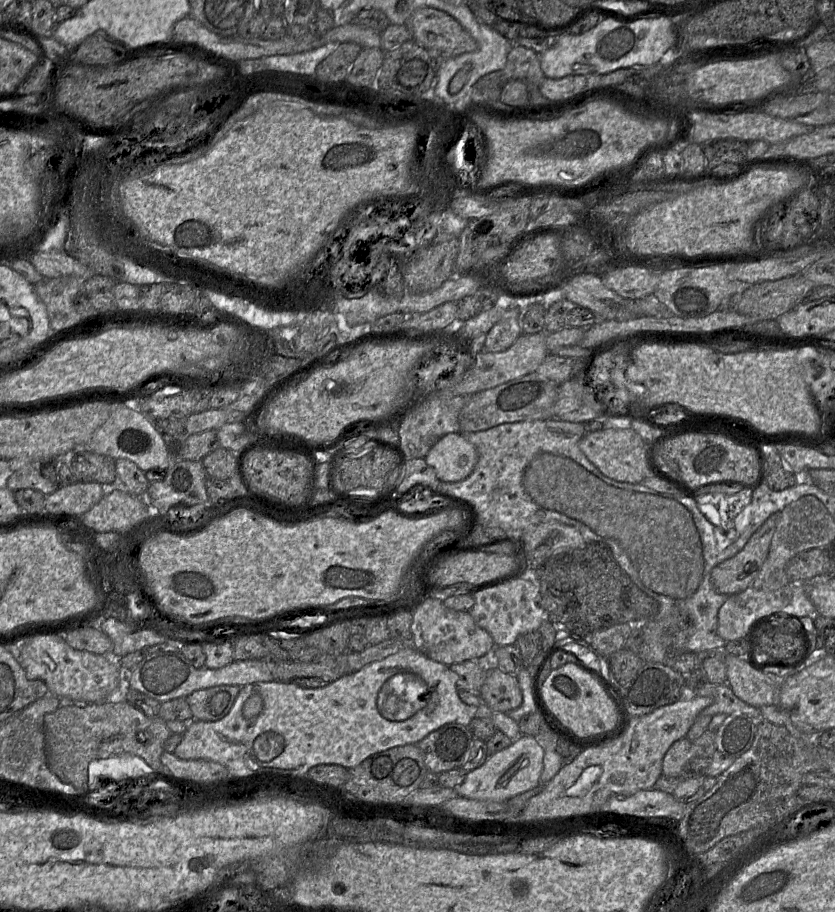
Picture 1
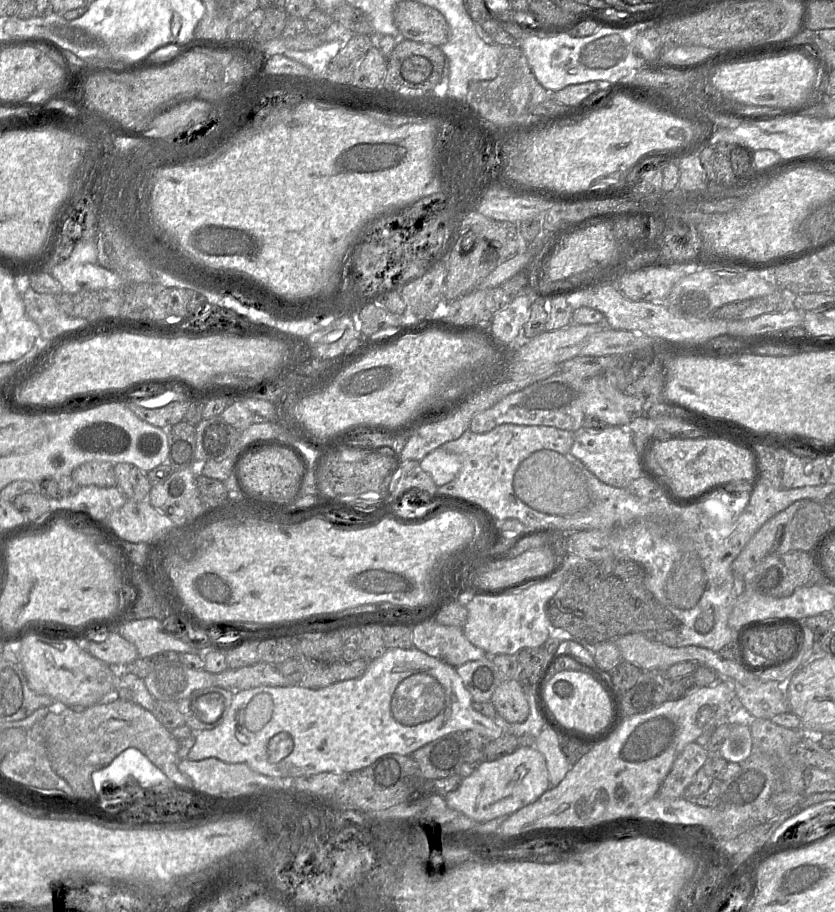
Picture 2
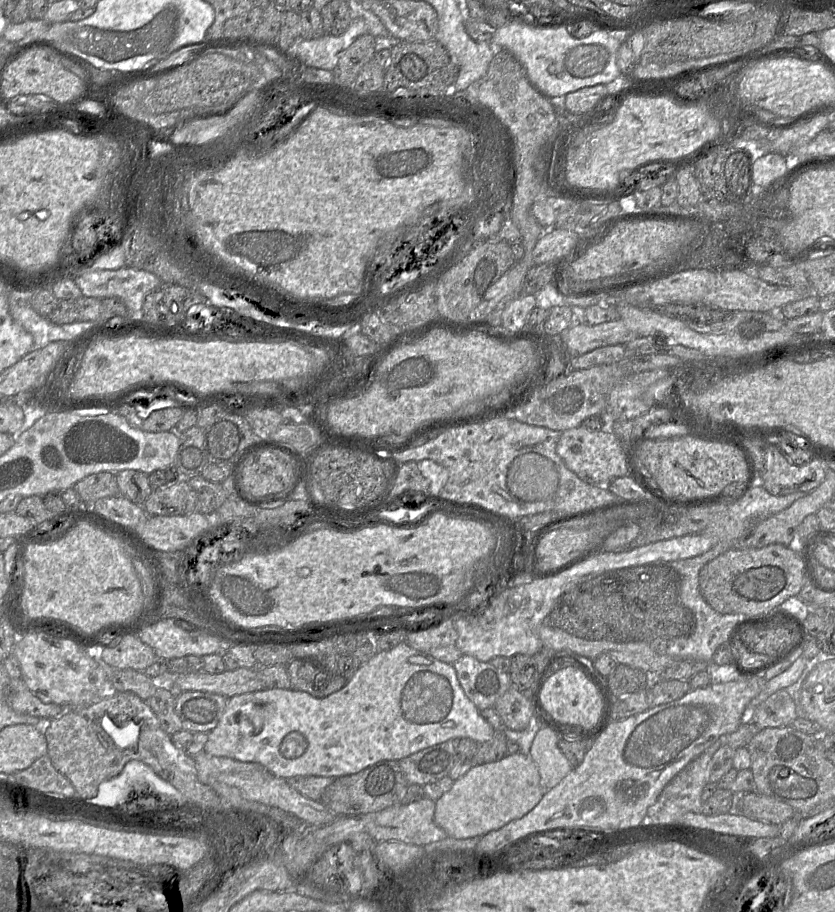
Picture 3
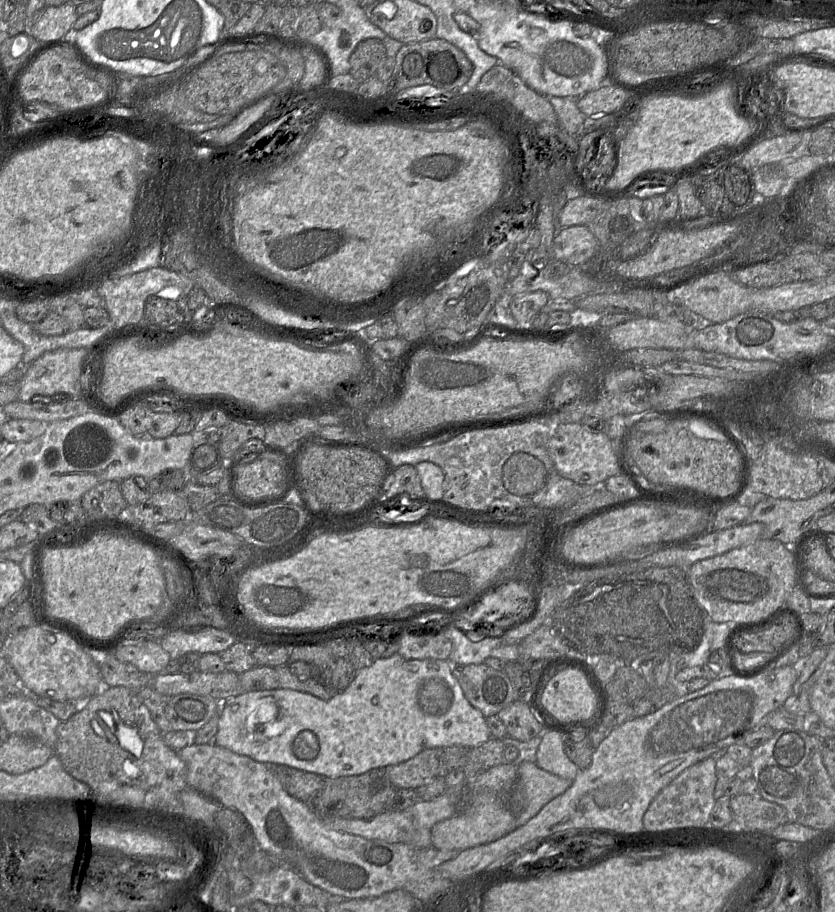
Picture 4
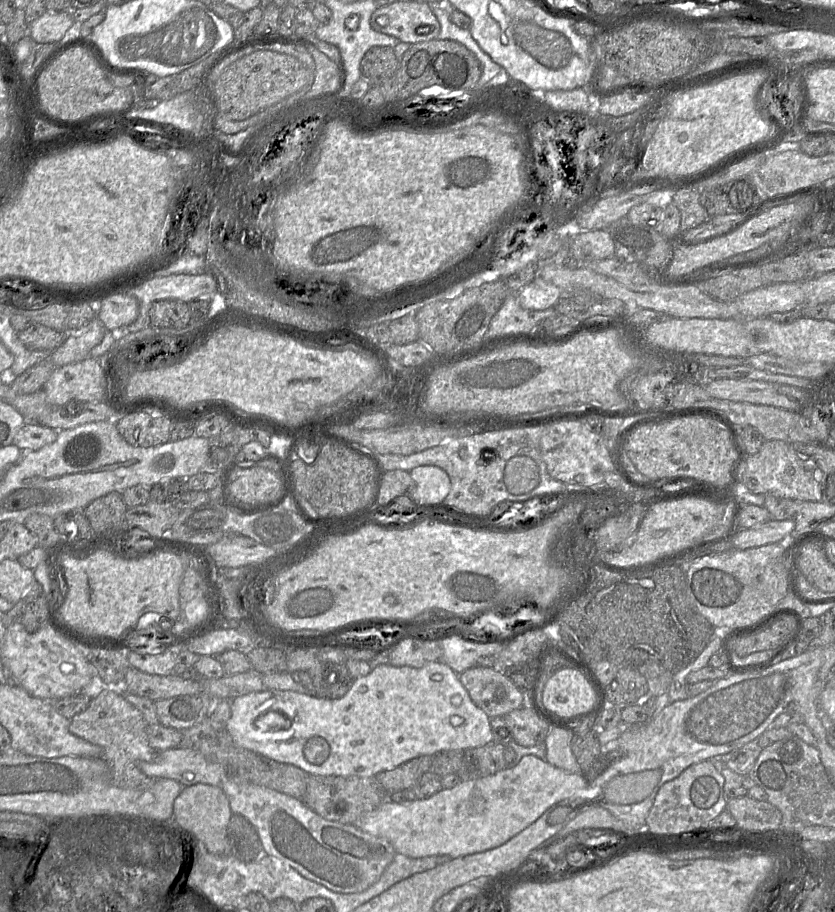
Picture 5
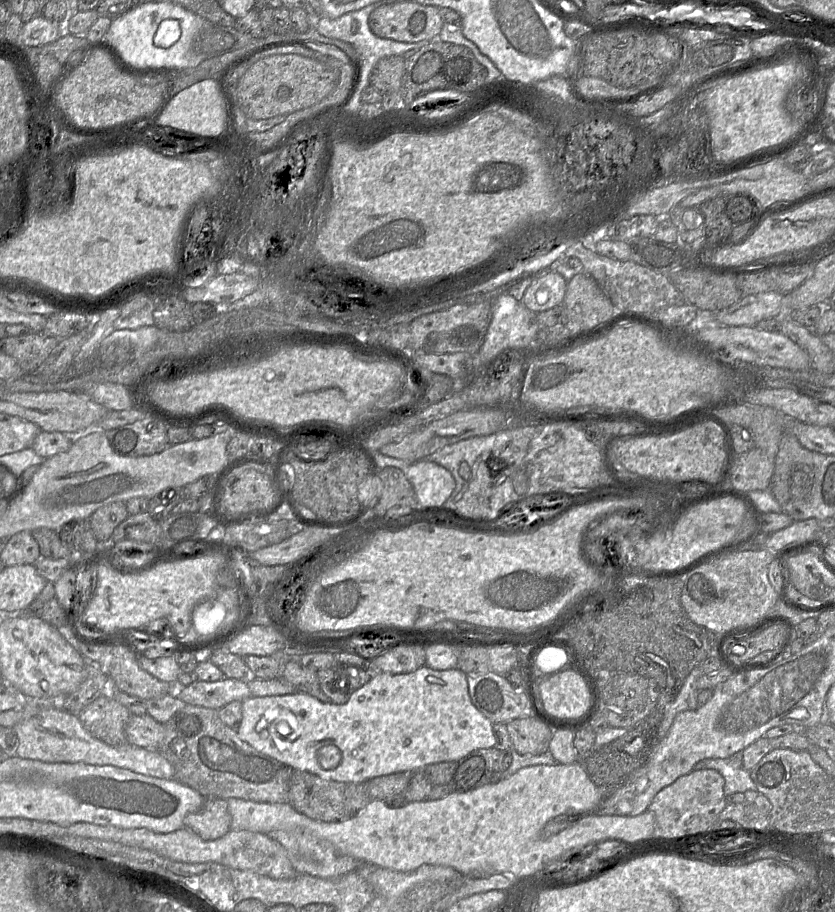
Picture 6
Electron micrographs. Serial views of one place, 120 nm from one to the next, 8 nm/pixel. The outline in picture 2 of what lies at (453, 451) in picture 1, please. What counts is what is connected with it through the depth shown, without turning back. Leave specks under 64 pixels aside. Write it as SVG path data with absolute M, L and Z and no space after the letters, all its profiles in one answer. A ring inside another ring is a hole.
M439 447L425 456L420 461L420 466L432 477L436 486L440 487L457 476L462 467L462 457Z

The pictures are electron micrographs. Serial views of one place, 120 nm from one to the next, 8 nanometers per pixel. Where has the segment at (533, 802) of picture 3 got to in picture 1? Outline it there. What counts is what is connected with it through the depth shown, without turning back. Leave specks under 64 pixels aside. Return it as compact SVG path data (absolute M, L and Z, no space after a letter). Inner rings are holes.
M521 736L509 747L496 752L478 768L467 773L463 783L454 787L459 797L479 801L507 802L540 784L544 749L534 736Z

